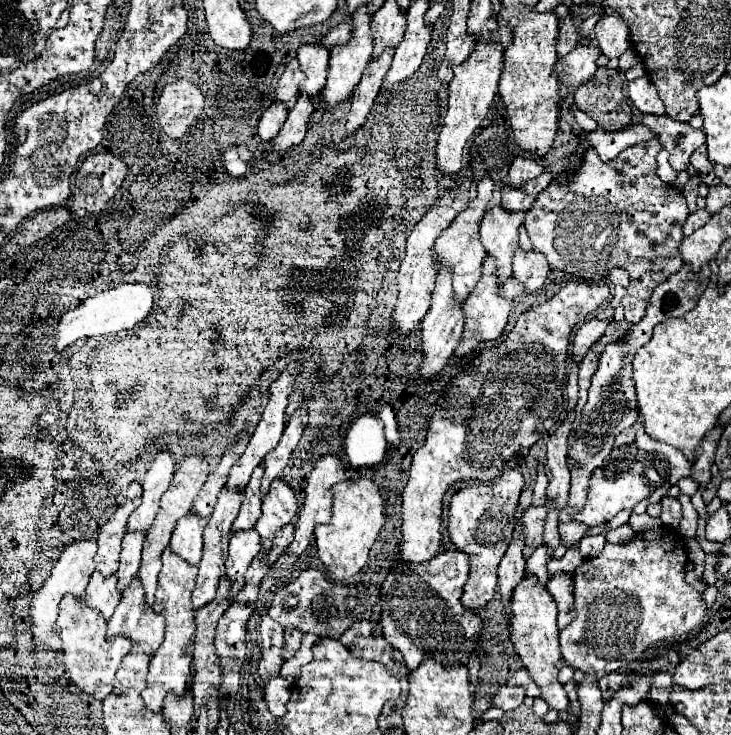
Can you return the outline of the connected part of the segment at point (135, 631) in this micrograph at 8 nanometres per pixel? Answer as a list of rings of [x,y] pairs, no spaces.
[[[135,576],[109,620],[109,634],[127,636],[133,644],[147,644],[157,650],[163,640],[163,626],[161,614],[147,606],[143,584]]]

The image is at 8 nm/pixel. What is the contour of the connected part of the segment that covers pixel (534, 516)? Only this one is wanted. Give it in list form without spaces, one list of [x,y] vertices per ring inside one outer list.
[[[547,500],[543,506],[529,506],[523,516],[523,530],[525,530],[525,558],[543,544],[543,526],[547,520],[547,514],[551,512],[553,502]]]

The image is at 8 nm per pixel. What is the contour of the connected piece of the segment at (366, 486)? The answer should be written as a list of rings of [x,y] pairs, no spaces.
[[[371,478],[339,482],[333,488],[333,494],[335,498],[333,498],[331,522],[319,524],[315,528],[315,540],[317,540],[317,554],[325,564],[327,572],[333,576],[333,580],[343,580],[357,574],[365,566],[369,548],[377,540],[387,514],[379,488]]]

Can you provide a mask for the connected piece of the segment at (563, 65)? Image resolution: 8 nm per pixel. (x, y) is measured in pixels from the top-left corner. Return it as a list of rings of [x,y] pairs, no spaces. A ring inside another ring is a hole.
[[[579,44],[573,52],[557,62],[559,80],[565,86],[579,86],[585,80],[591,80],[597,72],[597,58],[601,56],[601,48],[595,44]]]

